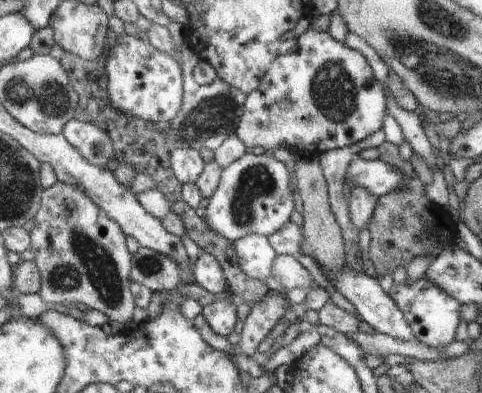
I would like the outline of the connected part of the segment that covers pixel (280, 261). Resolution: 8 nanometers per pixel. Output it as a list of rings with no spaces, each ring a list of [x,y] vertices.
[[[277,255],[272,266],[272,276],[287,290],[293,288],[310,292],[315,279],[294,256]]]

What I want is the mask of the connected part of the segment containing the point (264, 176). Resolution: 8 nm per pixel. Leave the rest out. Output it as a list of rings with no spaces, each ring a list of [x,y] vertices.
[[[269,152],[245,153],[242,158],[221,170],[218,188],[208,202],[203,220],[228,241],[258,234],[268,238],[291,221],[295,211],[292,172]]]

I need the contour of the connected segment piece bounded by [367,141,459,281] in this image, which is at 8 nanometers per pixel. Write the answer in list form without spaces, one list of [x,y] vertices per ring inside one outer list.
[[[385,141],[377,147],[377,150],[378,159],[396,168],[404,176],[404,186],[378,198],[376,209],[367,226],[370,232],[368,256],[375,269],[377,280],[380,281],[386,275],[392,276],[398,264],[407,266],[414,258],[422,255],[437,254],[438,256],[448,246],[455,245],[459,234],[448,208],[430,202],[427,187],[414,172],[412,164],[400,157],[399,147]]]

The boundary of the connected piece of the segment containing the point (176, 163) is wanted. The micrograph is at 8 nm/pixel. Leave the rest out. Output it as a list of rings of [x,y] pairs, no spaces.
[[[176,146],[169,152],[171,168],[176,179],[182,184],[196,183],[204,162],[198,151],[190,146]]]

